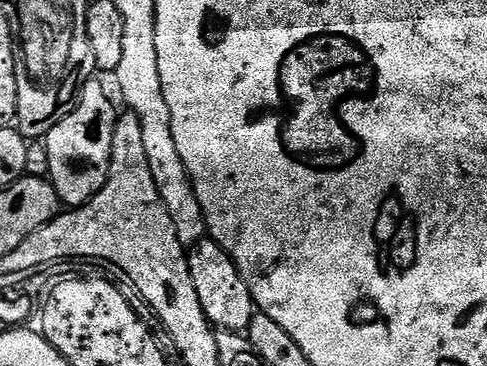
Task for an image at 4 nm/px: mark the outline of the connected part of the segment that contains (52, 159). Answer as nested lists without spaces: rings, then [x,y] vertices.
[[[93,77],[79,92],[79,104],[45,136],[49,149],[49,178],[64,208],[84,207],[107,184],[116,118],[117,110],[106,89]]]

